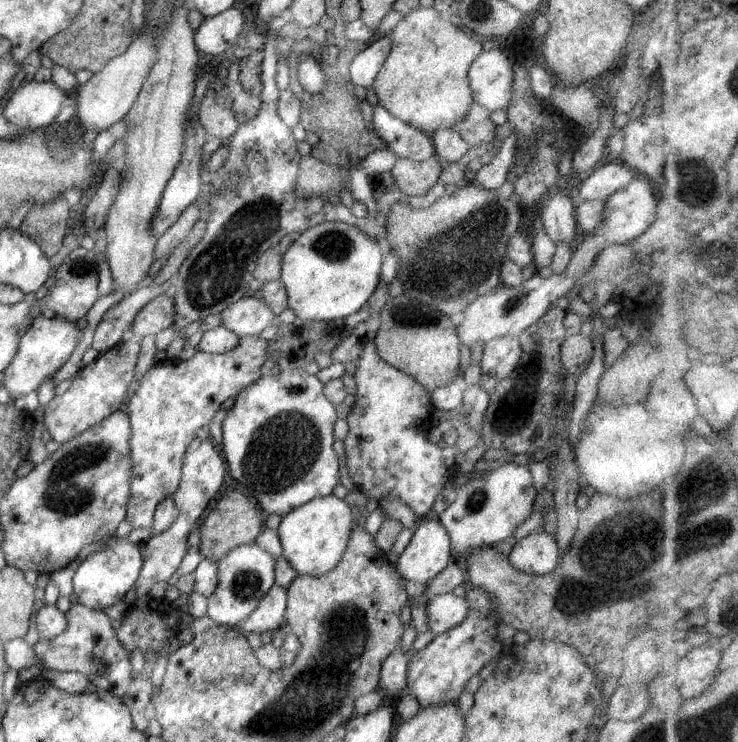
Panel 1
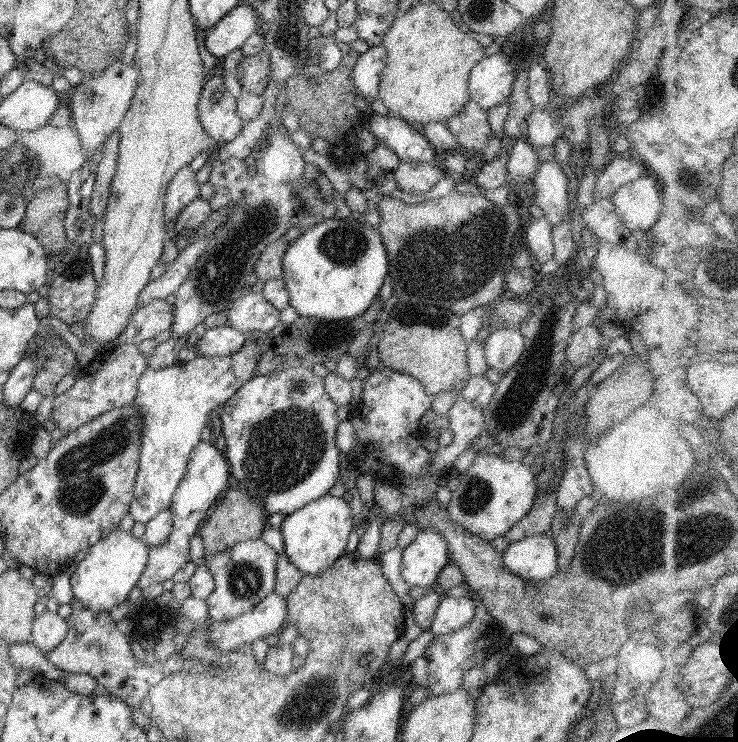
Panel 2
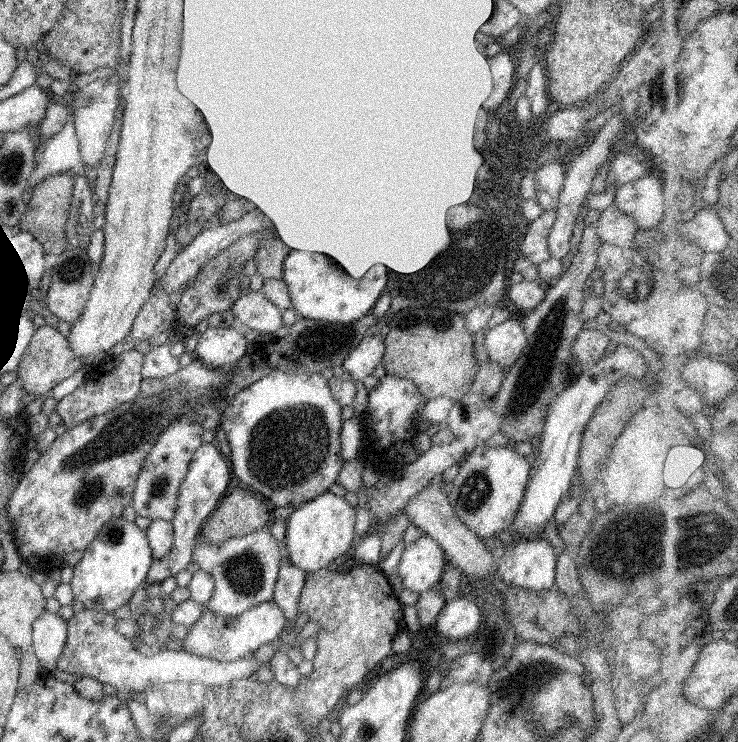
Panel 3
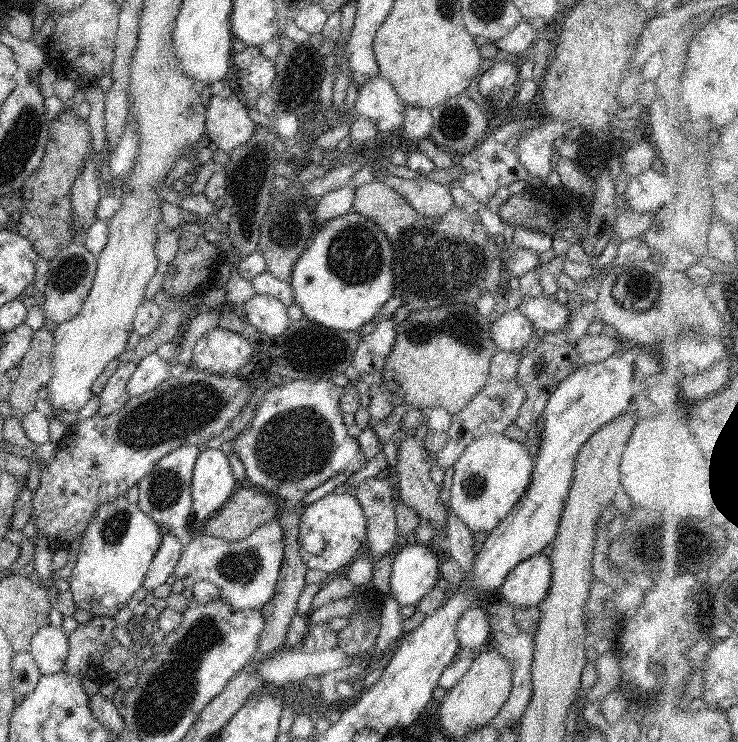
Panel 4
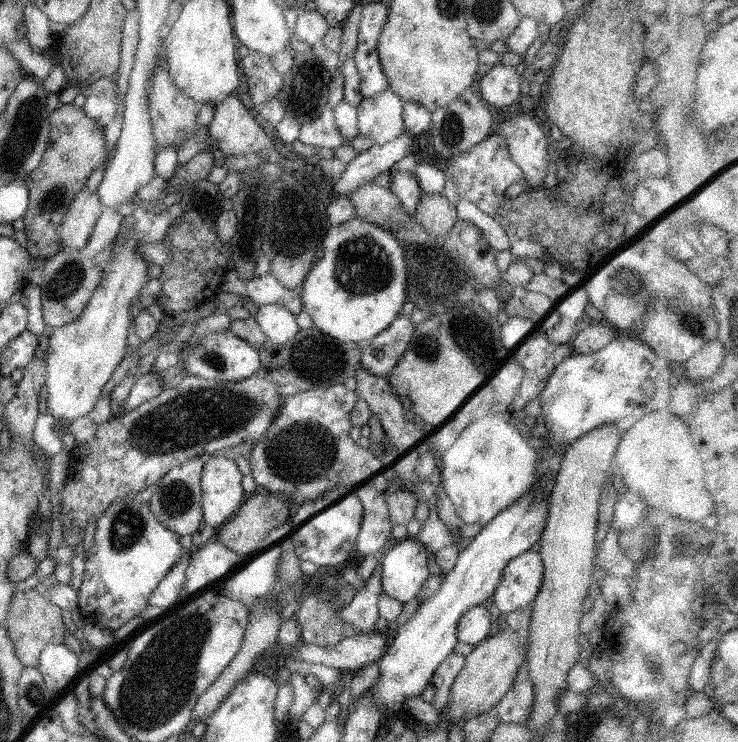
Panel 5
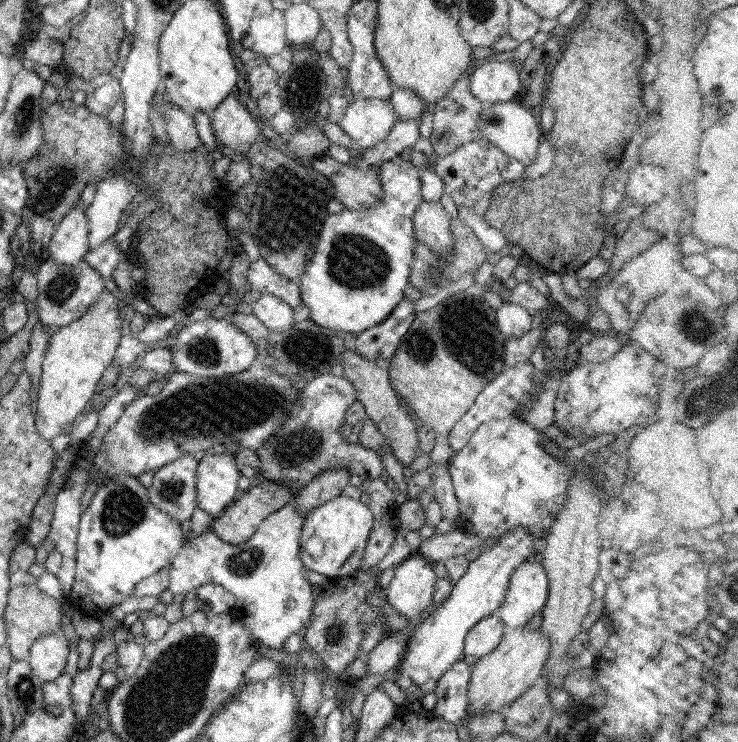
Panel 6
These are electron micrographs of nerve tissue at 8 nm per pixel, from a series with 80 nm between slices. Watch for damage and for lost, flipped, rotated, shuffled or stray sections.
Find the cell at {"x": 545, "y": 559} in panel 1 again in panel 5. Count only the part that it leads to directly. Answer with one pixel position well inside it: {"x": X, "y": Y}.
{"x": 522, "y": 579}

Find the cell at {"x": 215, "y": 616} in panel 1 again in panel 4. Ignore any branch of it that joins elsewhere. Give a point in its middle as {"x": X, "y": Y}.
{"x": 246, "y": 572}

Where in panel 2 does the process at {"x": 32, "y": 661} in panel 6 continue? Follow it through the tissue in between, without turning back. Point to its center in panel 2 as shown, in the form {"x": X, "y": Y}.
{"x": 48, "y": 630}

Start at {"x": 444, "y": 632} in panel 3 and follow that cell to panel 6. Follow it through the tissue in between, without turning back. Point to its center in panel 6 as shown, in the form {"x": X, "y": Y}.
{"x": 483, "y": 638}

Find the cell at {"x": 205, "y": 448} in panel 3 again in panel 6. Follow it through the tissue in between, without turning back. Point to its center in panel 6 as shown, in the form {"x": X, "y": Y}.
{"x": 217, "y": 477}

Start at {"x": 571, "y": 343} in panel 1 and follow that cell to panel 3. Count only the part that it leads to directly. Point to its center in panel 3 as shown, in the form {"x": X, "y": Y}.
{"x": 589, "y": 346}

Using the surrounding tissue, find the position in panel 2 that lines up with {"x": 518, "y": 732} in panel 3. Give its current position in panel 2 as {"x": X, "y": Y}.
{"x": 518, "y": 732}

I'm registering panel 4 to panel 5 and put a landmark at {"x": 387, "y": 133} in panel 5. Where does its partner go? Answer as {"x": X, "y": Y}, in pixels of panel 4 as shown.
{"x": 383, "y": 127}

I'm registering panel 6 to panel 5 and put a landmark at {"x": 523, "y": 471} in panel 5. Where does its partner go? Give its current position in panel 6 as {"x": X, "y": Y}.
{"x": 530, "y": 479}

